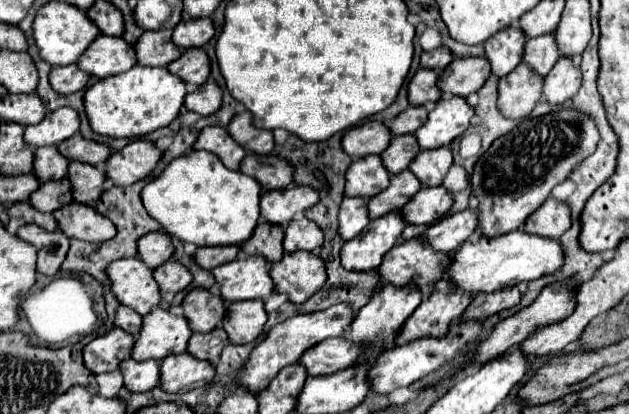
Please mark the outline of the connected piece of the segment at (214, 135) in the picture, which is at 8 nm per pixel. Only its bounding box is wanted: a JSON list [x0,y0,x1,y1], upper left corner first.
[193,125,247,169]

